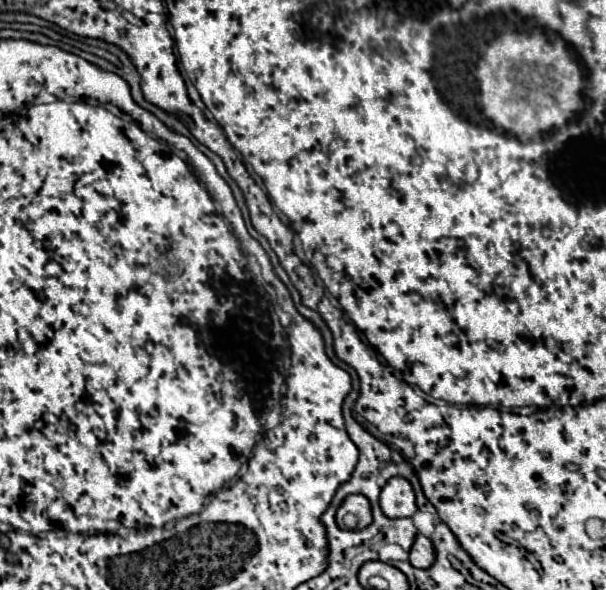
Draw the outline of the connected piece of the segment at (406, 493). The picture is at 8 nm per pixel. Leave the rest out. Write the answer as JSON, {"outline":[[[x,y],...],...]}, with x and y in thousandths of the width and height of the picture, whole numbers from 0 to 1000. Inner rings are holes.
{"outline":[[[645,808],[629,829],[629,863],[639,876],[678,876],[688,866],[685,836],[668,808]]]}

